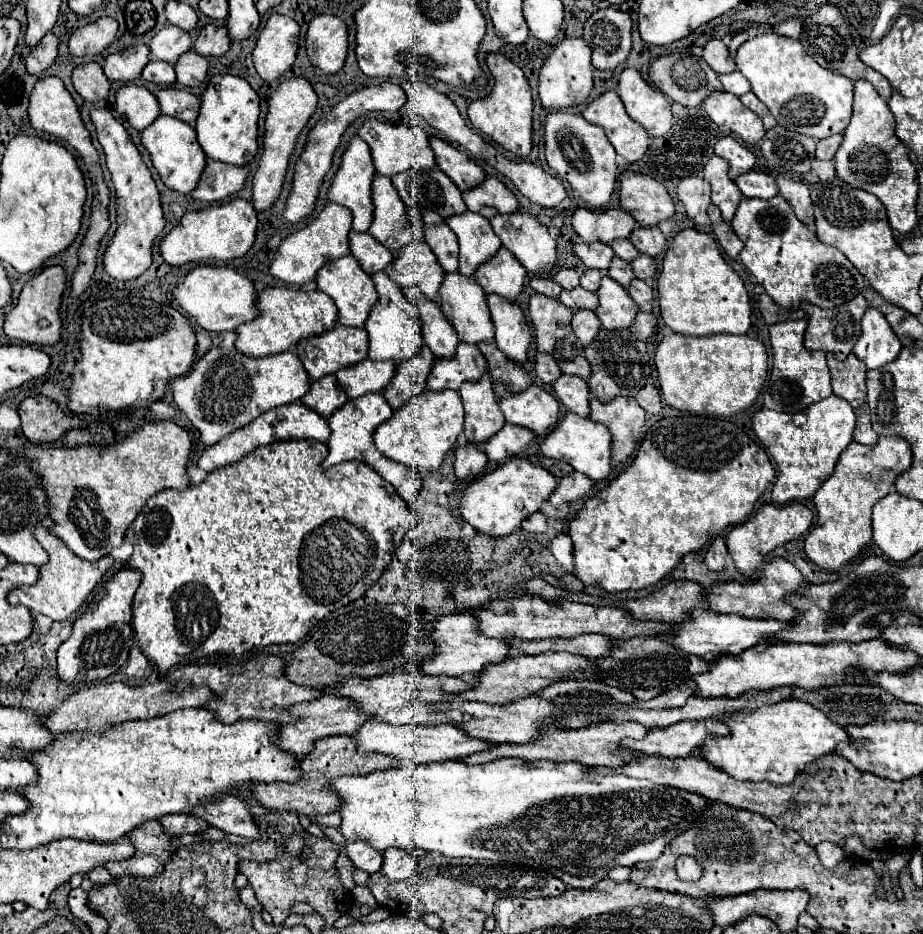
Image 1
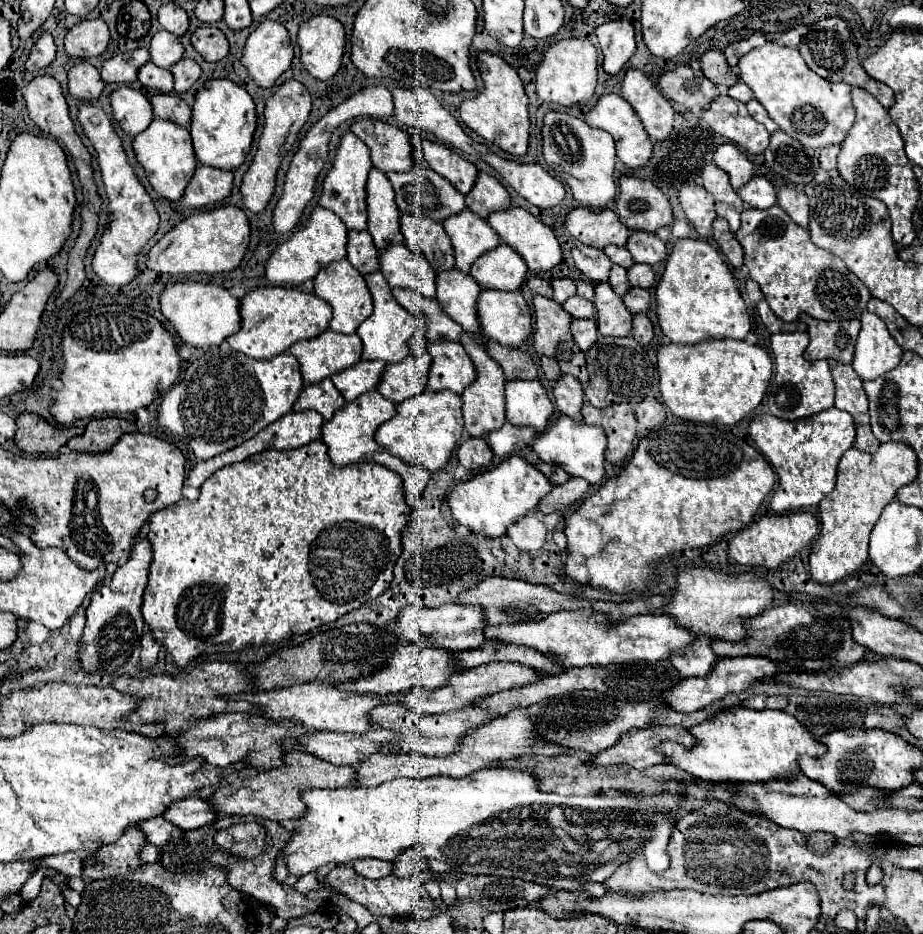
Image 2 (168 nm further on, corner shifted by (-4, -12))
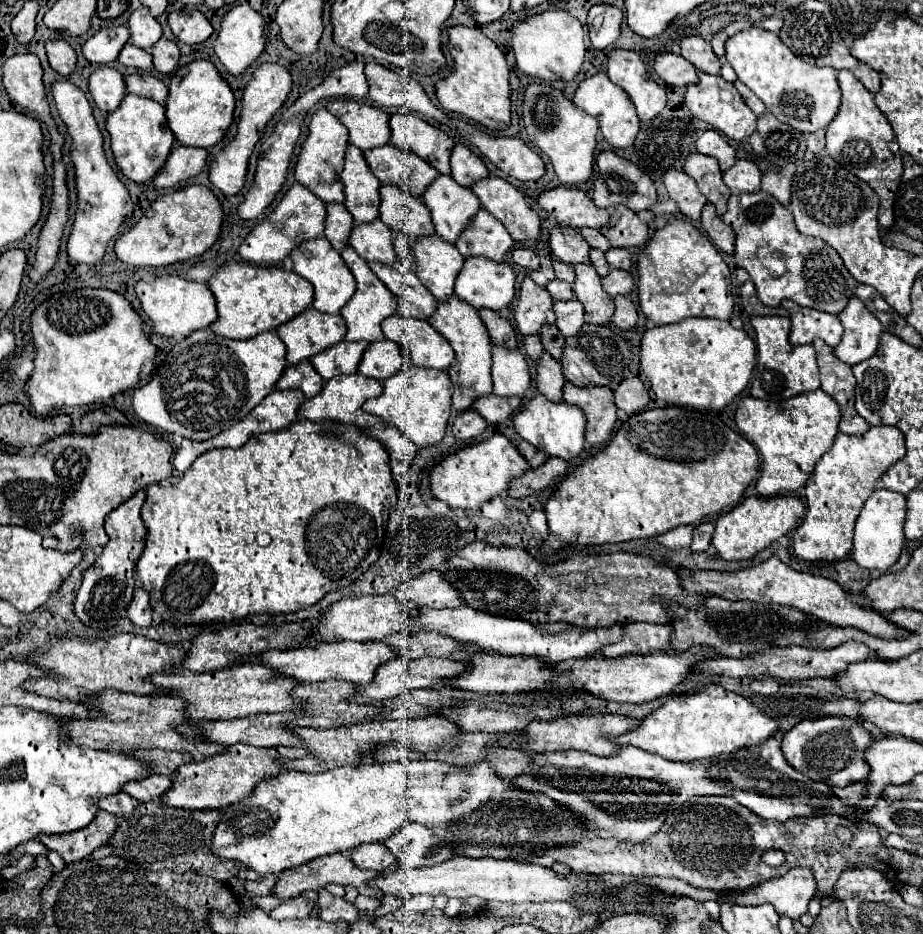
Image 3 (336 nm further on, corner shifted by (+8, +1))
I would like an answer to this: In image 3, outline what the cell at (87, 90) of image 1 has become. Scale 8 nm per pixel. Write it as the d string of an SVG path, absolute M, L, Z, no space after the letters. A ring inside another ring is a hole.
M49 40L45 48L47 48L49 64L59 76L67 78L71 72L75 72L77 54L65 40Z

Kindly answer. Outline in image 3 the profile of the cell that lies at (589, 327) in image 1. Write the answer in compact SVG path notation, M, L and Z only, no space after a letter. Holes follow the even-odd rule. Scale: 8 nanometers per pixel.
M567 300L567 302L555 302L553 304L555 316L557 316L557 328L561 330L563 336L573 336L581 330L581 326L585 324L583 320L583 306L579 300Z

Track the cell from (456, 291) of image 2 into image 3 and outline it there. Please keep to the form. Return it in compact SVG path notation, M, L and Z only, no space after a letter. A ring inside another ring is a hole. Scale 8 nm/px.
M399 234L395 238L395 246L397 250L411 250L421 284L425 284L439 302L447 302L453 296L453 284L465 262L453 244L441 240L439 236L413 240Z

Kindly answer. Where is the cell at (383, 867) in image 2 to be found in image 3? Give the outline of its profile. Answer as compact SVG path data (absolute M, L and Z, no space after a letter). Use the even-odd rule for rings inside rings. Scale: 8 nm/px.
M361 844L351 850L349 858L355 866L363 870L389 870L395 864L395 858L389 854L385 844Z

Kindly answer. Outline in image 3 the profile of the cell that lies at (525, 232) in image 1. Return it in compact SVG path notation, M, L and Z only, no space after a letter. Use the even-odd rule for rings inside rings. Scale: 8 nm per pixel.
M485 178L475 182L471 190L481 200L481 206L497 220L501 220L515 242L539 240L539 216L527 206L523 194L513 184L503 178Z

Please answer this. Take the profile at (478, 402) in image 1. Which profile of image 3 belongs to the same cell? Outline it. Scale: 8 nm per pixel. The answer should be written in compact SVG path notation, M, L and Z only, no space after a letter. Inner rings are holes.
M451 298L449 302L437 306L437 314L429 318L429 324L435 326L437 332L441 332L449 344L455 350L455 362L447 368L449 378L455 386L453 392L453 408L457 412L465 412L471 408L471 404L485 396L491 394L493 382L491 382L491 338L479 318L479 312L473 310L467 302L461 302L457 298Z

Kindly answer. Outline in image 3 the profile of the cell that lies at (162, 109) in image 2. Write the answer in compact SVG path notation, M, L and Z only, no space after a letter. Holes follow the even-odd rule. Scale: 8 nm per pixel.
M131 74L125 76L125 84L127 84L127 92L135 94L135 96L143 96L143 98L151 98L159 104L165 104L169 88L155 76L151 74Z

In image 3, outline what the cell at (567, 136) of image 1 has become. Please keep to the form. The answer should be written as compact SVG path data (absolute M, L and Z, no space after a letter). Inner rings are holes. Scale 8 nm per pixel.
M549 82L527 86L523 102L523 122L527 124L527 136L533 146L549 156L561 184L573 186L587 182L593 176L599 122L583 110L577 110L573 102L563 96L561 90L557 90Z

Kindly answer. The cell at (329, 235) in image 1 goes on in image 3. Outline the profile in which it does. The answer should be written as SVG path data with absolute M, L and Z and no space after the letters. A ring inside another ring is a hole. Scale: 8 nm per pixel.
M293 184L287 190L287 194L283 196L283 200L279 202L279 206L271 212L271 216L265 218L259 226L255 226L251 230L251 234L241 244L239 254L249 264L277 266L291 254L291 250L295 250L303 242L321 238L323 230L325 230L325 218L327 218L325 204L313 192L309 192L305 186Z

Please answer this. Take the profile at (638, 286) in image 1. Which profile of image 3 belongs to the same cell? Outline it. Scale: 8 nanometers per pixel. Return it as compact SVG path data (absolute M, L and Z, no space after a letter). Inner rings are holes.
M611 270L605 278L603 278L603 288L607 294L611 294L613 298L619 294L629 294L633 290L633 274L625 272L625 270Z

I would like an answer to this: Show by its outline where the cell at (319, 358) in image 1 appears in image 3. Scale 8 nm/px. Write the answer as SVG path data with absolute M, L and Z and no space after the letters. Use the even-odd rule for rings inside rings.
M309 306L287 324L281 324L277 334L287 346L287 362L295 366L301 360L313 358L327 346L339 344L345 338L347 328L343 316L321 314Z

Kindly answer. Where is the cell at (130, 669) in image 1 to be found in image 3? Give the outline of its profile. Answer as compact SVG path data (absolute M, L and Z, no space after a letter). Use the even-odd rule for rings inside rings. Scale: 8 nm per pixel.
M143 588L135 590L135 598L129 604L129 620L139 626L139 628L149 628L153 626L153 616L151 616L151 606L149 606L149 596L143 592Z

